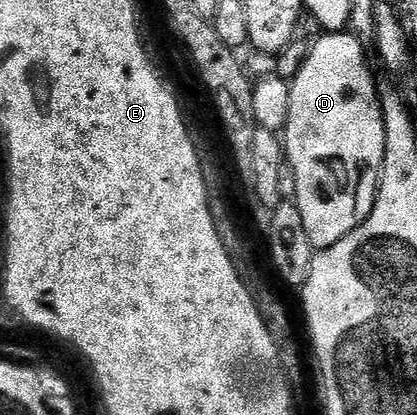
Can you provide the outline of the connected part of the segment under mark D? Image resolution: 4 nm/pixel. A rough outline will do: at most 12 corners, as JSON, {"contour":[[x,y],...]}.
{"contour":[[364,44],[290,81],[285,160],[317,250],[369,218],[385,158]]}

